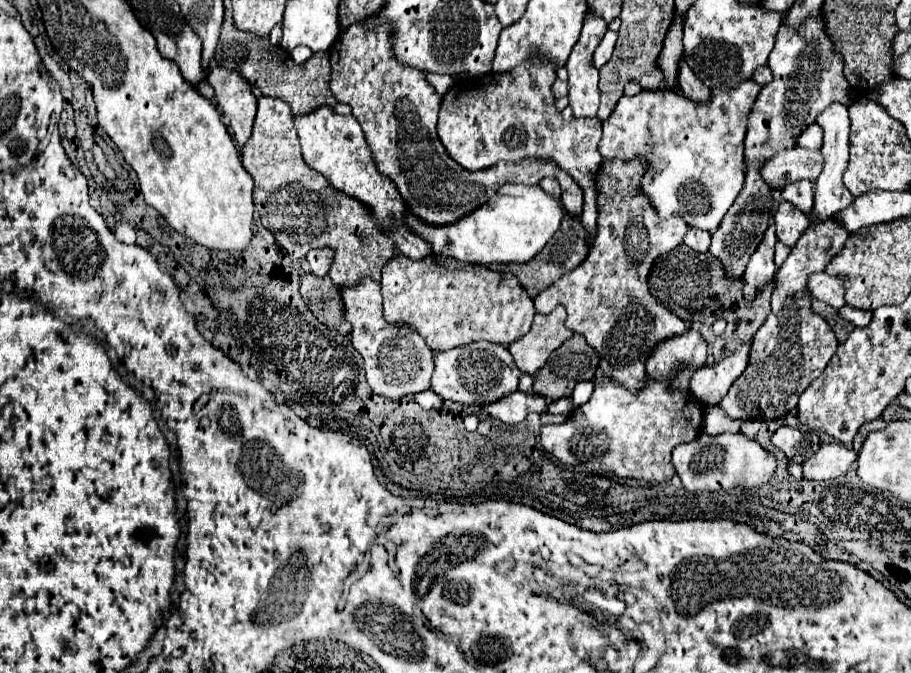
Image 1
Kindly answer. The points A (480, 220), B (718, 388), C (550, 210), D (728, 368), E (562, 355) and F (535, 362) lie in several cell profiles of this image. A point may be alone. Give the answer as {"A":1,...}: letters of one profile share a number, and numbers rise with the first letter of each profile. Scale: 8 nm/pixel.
{"A":1,"B":2,"C":1,"D":2,"E":3,"F":4}

